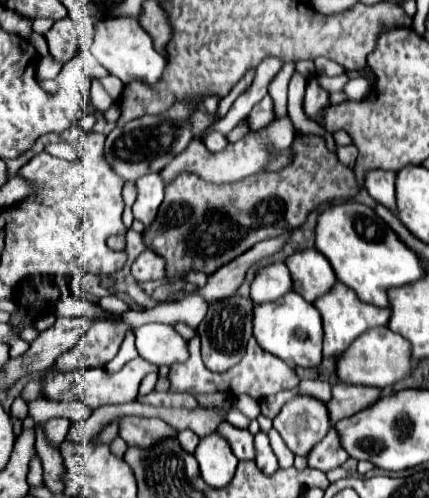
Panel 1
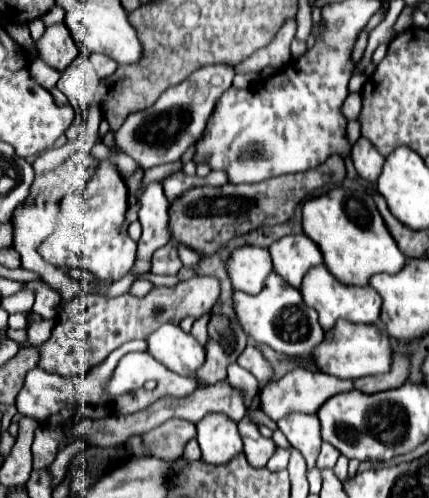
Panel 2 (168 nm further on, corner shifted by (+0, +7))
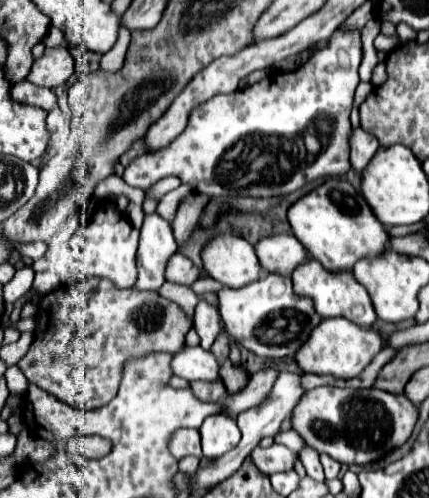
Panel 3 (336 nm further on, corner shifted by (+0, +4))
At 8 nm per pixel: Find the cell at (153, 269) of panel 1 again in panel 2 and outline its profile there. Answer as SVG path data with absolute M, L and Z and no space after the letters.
M167 244L165 248L159 248L153 254L153 274L177 274L181 270L181 260L177 256L175 244Z

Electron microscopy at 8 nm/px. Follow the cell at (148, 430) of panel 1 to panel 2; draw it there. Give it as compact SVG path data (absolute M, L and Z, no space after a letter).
M171 418L165 424L157 426L143 434L145 446L151 450L155 458L161 460L179 460L187 440L195 438L195 424L189 420Z

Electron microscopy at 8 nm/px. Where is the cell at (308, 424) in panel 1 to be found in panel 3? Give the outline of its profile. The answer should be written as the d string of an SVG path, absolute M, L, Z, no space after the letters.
M305 443L303 449L299 451L299 457L301 457L303 467L305 467L305 471L307 471L309 477L313 477L315 481L325 481L325 477L323 477L323 467L321 467L321 463L319 463L319 453L317 453L313 447L309 447L309 445Z

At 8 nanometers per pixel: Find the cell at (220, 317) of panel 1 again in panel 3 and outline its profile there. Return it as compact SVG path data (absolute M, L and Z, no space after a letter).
M217 377L215 381L193 381L191 389L201 401L213 401L213 403L223 399L223 395L227 393L221 377Z

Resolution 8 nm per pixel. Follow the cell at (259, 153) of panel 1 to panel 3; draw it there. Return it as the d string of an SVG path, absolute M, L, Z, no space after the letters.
M193 191L193 193L189 193L179 203L179 207L175 211L175 219L171 223L173 225L173 233L175 233L175 241L177 241L179 247L183 247L191 239L191 235L193 235L193 231L197 227L199 215L203 213L203 207L209 201L211 201L209 195L203 195L199 191Z

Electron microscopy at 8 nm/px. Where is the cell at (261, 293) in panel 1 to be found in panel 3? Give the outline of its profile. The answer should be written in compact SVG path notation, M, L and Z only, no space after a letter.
M235 235L215 237L207 243L201 257L207 273L227 287L245 287L259 279L263 271L255 247Z

